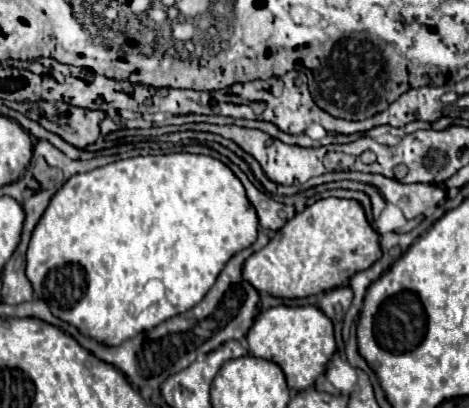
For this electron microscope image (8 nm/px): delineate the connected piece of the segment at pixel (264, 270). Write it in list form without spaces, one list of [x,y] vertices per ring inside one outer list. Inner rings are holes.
[[[342,198],[318,200],[316,204],[304,208],[294,218],[290,218],[260,252],[254,252],[244,262],[242,278],[250,282],[258,292],[266,292],[276,298],[288,298],[288,300],[308,298],[312,294],[322,294],[338,286],[348,286],[352,274],[370,268],[382,256],[378,240],[380,236],[372,230],[370,222],[364,216],[362,206],[356,200],[342,200]]]

